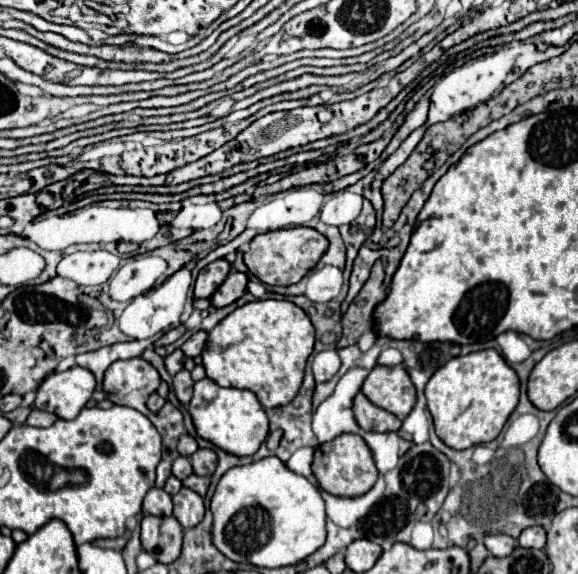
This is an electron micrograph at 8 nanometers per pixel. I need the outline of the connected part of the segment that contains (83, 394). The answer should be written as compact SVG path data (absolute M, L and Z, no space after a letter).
M81 366L53 372L39 384L35 408L57 414L63 420L73 420L89 402L95 384L93 372Z

